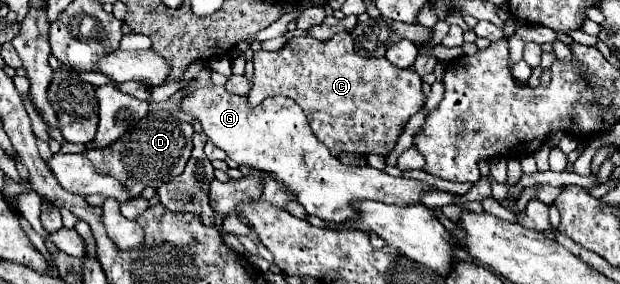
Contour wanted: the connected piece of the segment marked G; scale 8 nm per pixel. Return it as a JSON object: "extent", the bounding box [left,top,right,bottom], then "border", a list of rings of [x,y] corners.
{"extent":[182,87,432,223],"border":[[[198,87],[196,91],[188,93],[182,101],[182,111],[188,113],[190,117],[198,119],[202,123],[204,133],[208,139],[226,151],[226,155],[236,161],[238,165],[248,165],[250,169],[270,173],[276,181],[280,181],[290,193],[298,199],[298,203],[306,209],[308,215],[316,215],[324,219],[326,223],[344,223],[344,219],[352,219],[352,203],[362,201],[362,199],[372,199],[372,201],[382,201],[382,203],[394,203],[394,205],[408,205],[408,203],[418,203],[420,195],[428,189],[432,189],[426,183],[414,181],[414,179],[404,179],[404,177],[390,177],[384,171],[372,169],[370,165],[366,167],[350,167],[342,165],[336,157],[330,155],[330,151],[314,137],[312,129],[308,127],[308,121],[300,107],[288,99],[288,97],[268,97],[264,103],[258,107],[252,107],[246,97],[242,95],[232,95],[224,87]]]}

